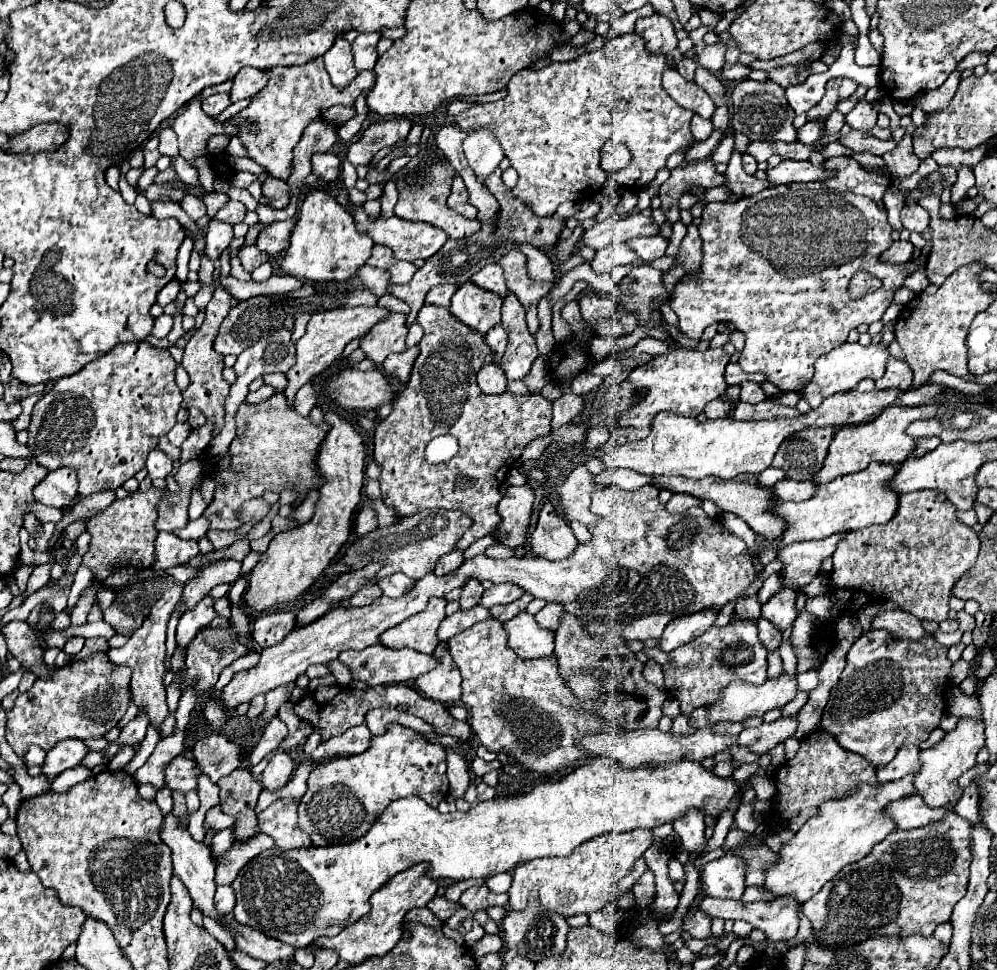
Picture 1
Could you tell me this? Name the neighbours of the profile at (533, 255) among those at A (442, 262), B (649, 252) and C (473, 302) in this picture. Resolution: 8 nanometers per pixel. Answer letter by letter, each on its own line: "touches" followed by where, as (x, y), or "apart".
A: touches (529, 243)
B: apart
C: apart

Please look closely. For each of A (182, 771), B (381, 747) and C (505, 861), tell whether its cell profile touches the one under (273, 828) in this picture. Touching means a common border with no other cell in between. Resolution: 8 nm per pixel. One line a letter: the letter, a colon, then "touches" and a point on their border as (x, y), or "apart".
A: apart
B: touches (299, 827)
C: touches (292, 848)

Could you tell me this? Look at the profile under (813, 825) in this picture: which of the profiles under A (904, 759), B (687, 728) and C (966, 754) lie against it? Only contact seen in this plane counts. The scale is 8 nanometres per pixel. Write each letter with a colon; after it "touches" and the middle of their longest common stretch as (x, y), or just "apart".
A: touches (896, 780)
B: apart
C: touches (913, 785)

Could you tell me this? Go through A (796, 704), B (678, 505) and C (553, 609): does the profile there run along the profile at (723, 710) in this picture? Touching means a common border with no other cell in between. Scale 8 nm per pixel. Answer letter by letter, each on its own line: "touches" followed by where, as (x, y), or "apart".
A: touches (791, 700)
B: apart
C: apart

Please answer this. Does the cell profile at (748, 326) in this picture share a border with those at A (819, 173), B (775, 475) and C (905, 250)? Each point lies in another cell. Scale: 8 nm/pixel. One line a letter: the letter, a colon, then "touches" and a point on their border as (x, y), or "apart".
A: touches (809, 181)
B: apart
C: touches (886, 262)

